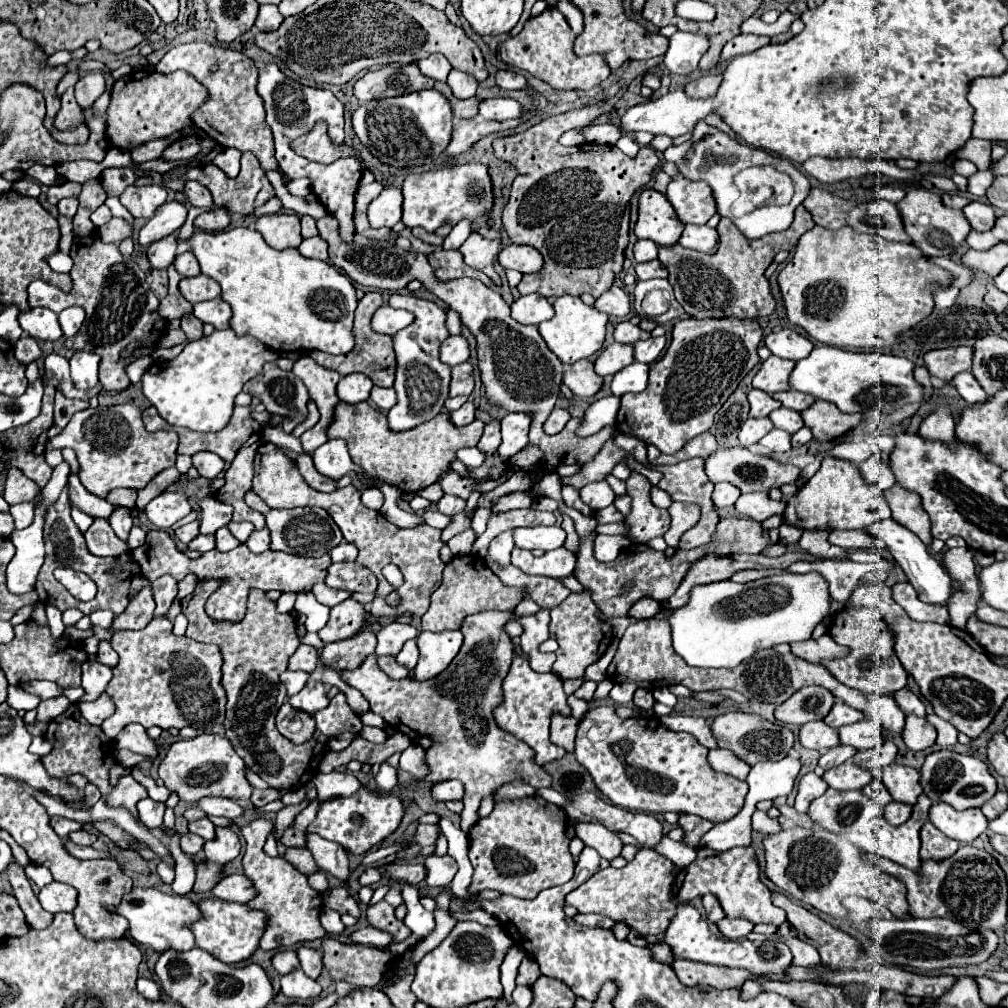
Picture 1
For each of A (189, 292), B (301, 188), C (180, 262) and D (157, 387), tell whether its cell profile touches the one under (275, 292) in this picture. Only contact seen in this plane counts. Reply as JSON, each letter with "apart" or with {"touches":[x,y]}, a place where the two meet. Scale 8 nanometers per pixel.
{"A":{"touches":[214,280]},"B":"apart","C":{"touches":[196,260]},"D":{"touches":[255,339]}}

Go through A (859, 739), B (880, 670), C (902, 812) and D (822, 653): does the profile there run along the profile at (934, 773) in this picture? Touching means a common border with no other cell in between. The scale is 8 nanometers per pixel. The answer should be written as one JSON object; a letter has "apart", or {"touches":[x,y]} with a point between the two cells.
{"A":"apart","B":"apart","C":"apart","D":"apart"}

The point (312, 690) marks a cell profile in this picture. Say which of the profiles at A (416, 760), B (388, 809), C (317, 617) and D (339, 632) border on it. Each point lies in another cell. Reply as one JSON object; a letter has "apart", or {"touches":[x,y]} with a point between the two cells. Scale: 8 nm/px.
{"A":"apart","B":"apart","C":"apart","D":"apart"}

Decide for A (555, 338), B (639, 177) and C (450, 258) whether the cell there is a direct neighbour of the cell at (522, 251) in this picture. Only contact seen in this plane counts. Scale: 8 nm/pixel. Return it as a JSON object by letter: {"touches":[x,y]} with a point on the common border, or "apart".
{"A":"apart","B":{"touches":[538,252]},"C":"apart"}

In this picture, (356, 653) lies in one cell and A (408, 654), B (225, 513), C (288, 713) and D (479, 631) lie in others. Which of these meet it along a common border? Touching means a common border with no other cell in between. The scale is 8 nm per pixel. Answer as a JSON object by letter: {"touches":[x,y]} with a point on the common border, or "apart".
{"A":"apart","B":"apart","C":"apart","D":{"touches":[358,665]}}

